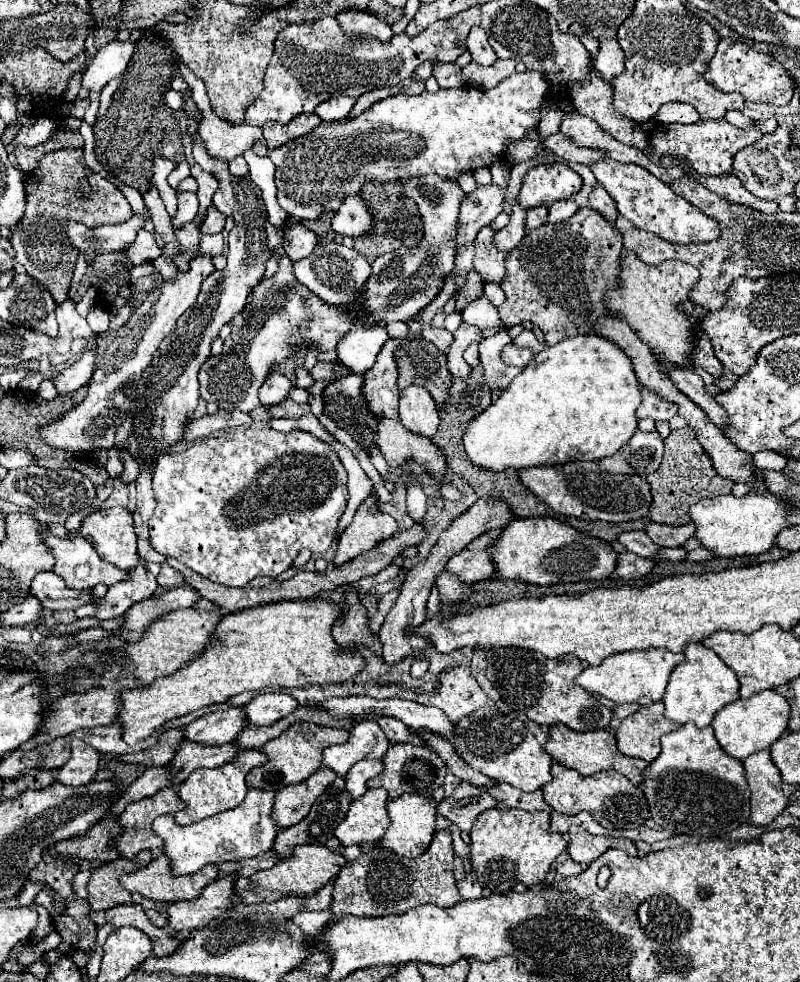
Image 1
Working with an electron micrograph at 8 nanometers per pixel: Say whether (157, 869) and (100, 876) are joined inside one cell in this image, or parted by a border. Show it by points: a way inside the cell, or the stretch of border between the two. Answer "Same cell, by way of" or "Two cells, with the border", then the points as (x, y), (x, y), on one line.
Two cells, with the border (132, 894), (120, 884), (120, 878), (124, 874), (131, 874), (147, 867), (154, 859), (155, 853)

